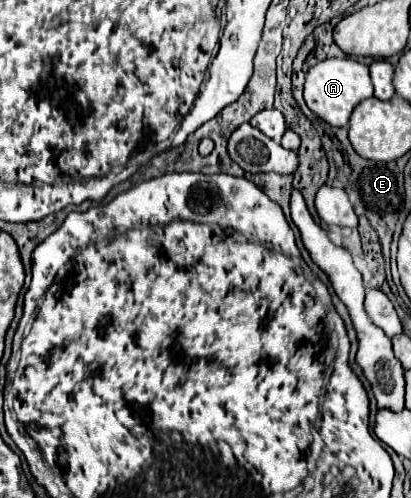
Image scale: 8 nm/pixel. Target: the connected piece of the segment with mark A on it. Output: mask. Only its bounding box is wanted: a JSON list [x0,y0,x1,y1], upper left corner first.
[305,58,373,126]

